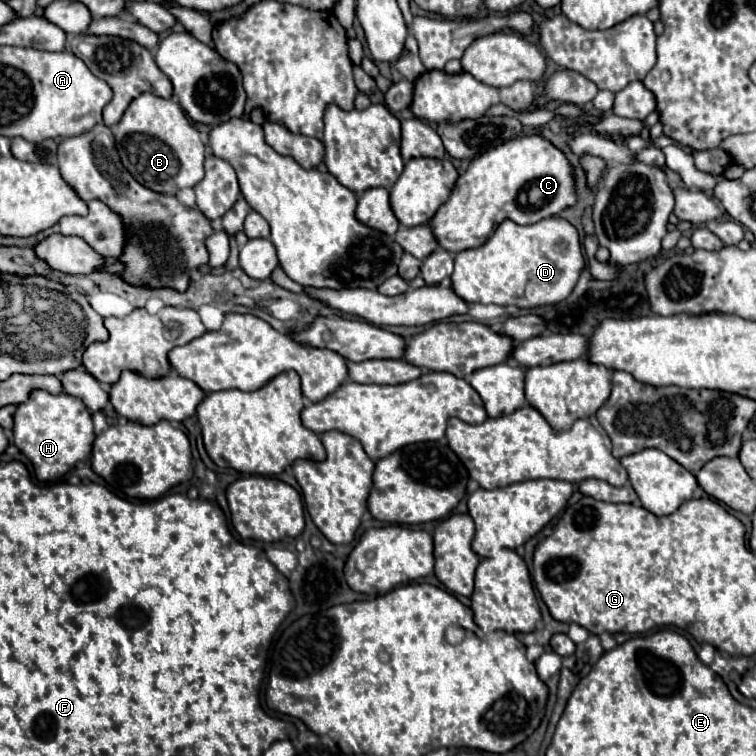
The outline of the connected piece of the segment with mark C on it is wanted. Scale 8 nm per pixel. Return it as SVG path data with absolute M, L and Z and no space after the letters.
M539 135L515 137L483 155L475 157L467 171L457 177L449 199L429 219L437 245L449 253L481 247L495 227L511 219L519 225L531 225L553 217L575 203L573 169L565 155Z

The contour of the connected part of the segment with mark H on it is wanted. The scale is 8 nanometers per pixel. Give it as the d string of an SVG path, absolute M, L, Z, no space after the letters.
M33 391L27 403L17 405L13 435L17 449L33 463L35 477L47 483L63 477L77 461L89 459L95 439L91 413L85 403L67 393L51 395L47 391Z

